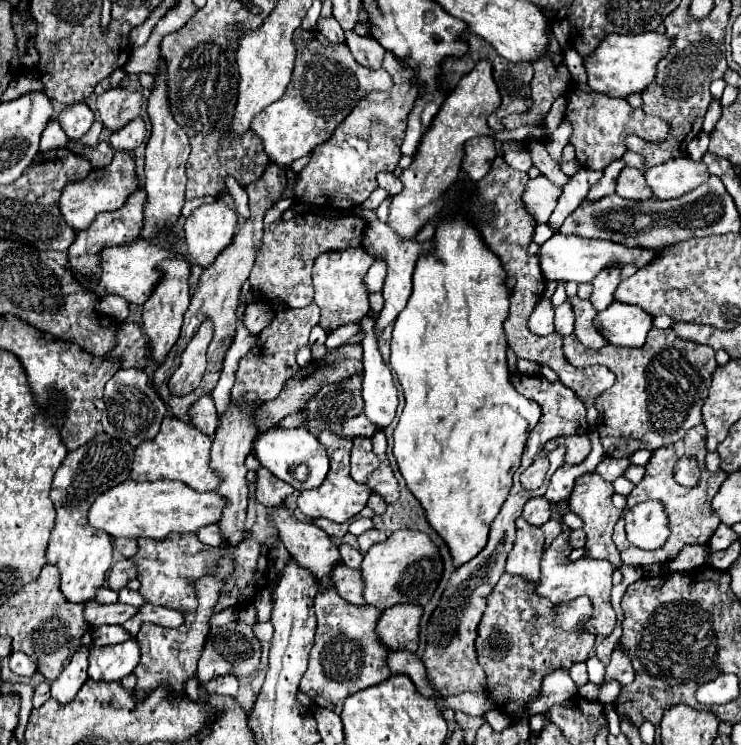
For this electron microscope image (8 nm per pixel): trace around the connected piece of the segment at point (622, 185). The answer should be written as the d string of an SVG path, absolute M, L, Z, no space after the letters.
M624 167L618 181L616 181L616 193L620 197L626 199L636 199L636 201L644 201L652 197L650 187L646 185L644 173L634 169L634 167Z

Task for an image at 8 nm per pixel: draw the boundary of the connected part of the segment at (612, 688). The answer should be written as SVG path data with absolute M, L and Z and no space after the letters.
M607 680L606 683L600 689L600 695L598 695L598 701L602 705L612 705L618 701L618 695L622 691L622 685L615 680Z

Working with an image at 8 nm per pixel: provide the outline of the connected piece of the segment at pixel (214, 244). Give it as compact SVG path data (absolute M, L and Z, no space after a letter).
M222 199L192 211L184 223L188 253L200 267L210 265L216 255L232 243L236 235L238 215Z

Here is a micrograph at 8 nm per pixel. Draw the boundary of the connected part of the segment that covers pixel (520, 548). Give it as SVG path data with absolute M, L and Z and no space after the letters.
M522 517L516 519L516 543L508 553L506 571L510 575L520 575L536 583L540 575L540 557L546 545L550 545L550 541L556 539L560 533L562 533L562 527L554 519L546 521L540 527L530 525Z

